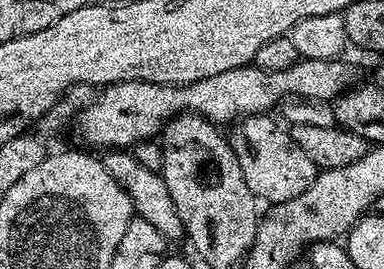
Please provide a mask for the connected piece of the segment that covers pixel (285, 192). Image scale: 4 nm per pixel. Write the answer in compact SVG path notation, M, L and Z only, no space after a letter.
M258 114L246 116L240 122L232 125L233 133L228 133L227 139L238 159L239 169L243 172L243 179L258 201L272 206L282 204L291 198L299 198L311 182L315 182L318 166L295 146L292 135L284 127L273 125L272 115Z

